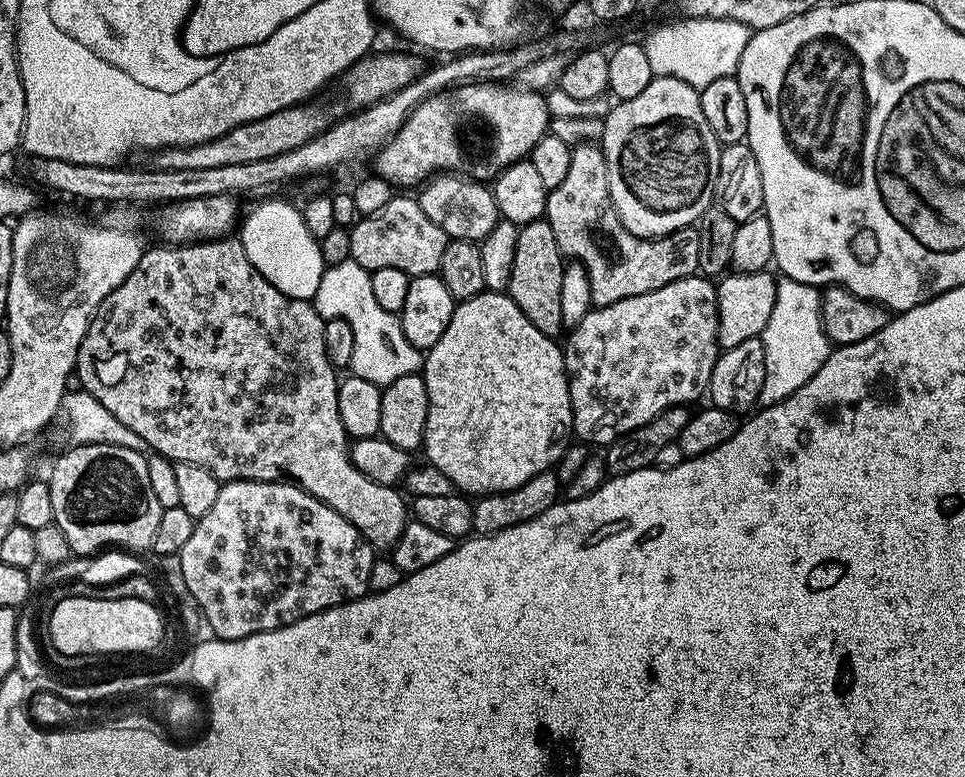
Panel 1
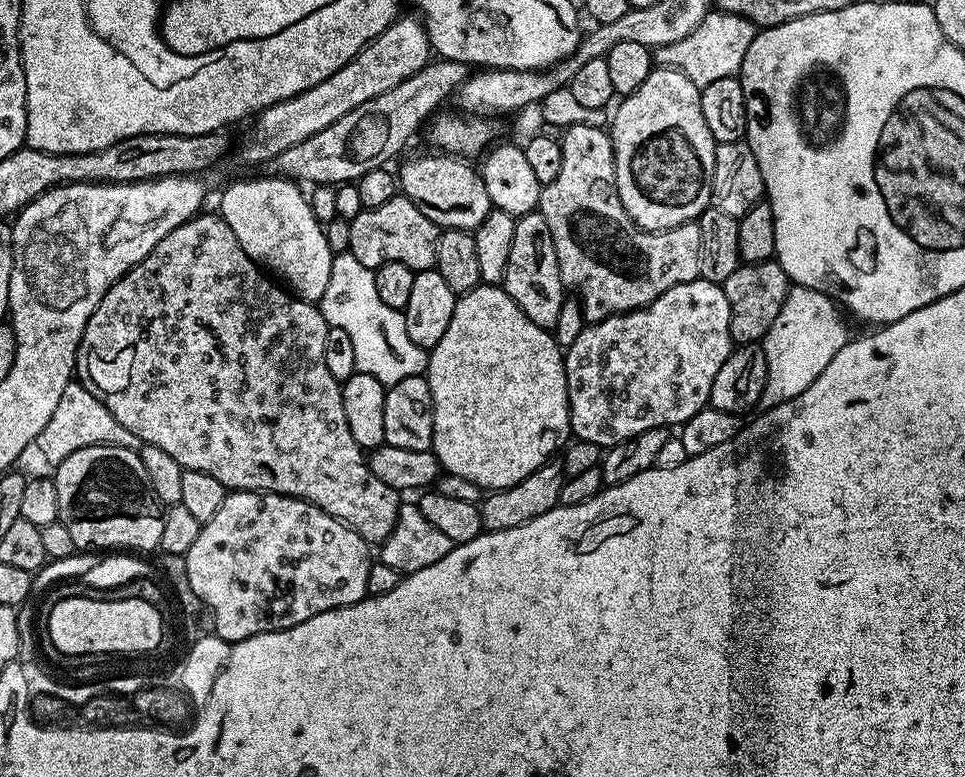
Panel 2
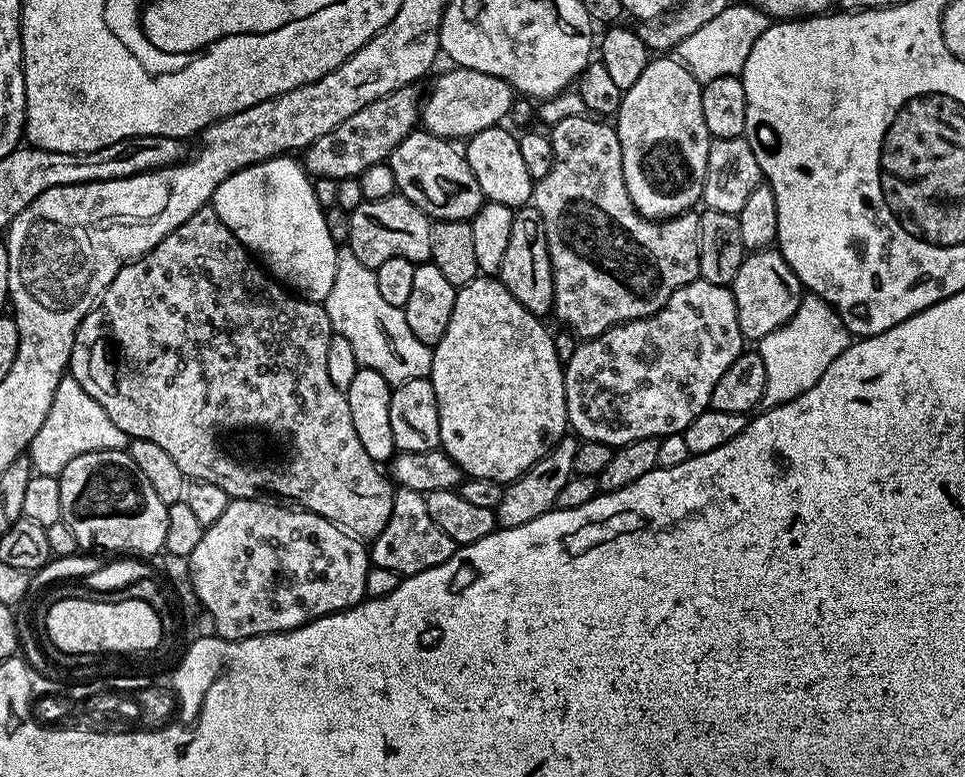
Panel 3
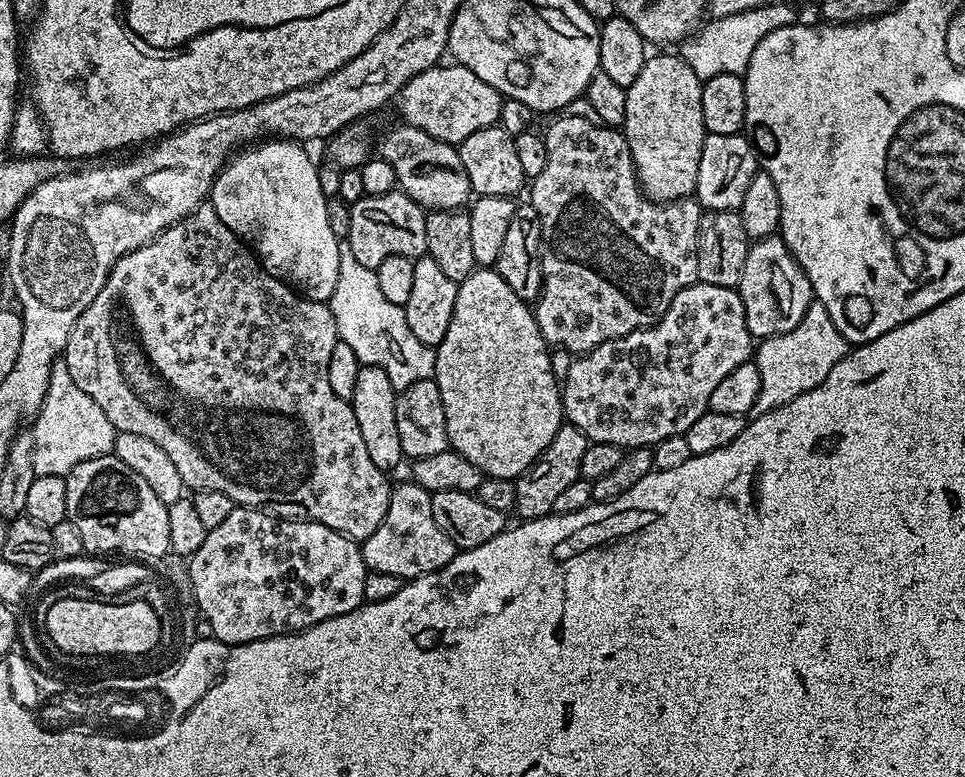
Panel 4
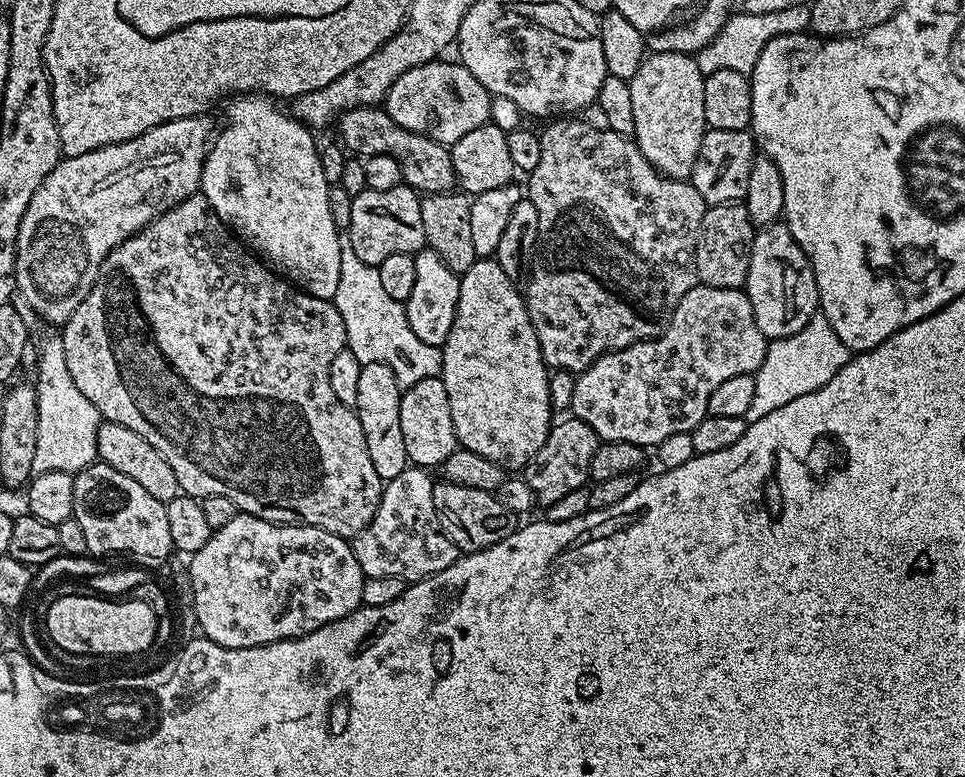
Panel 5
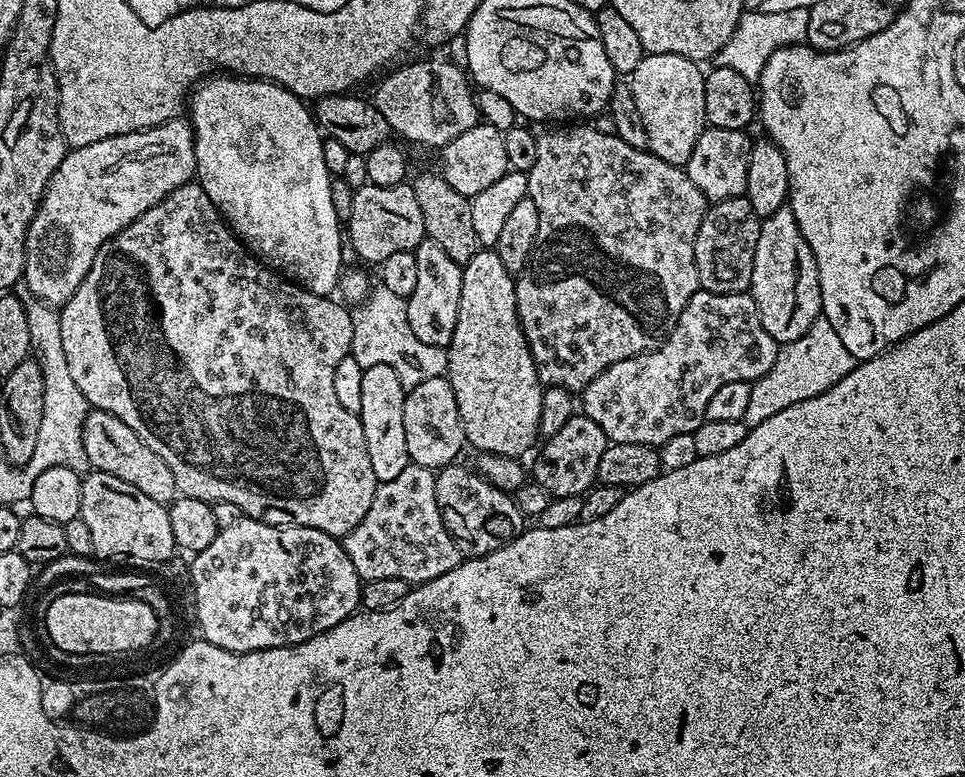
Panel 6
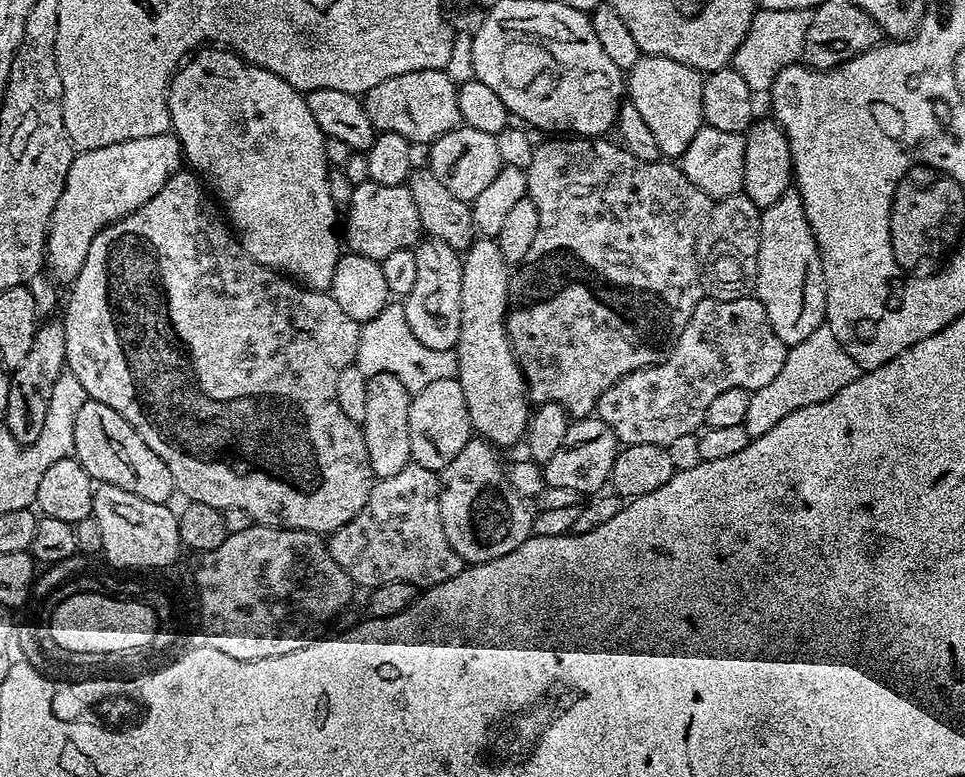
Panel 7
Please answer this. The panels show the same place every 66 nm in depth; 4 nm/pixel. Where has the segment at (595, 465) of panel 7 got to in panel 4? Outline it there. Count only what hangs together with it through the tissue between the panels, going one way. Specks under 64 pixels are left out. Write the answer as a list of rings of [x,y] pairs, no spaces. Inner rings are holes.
[[[565,422],[560,425],[558,434],[554,434],[554,442],[550,442],[546,451],[514,481],[516,486],[514,512],[515,515],[520,515],[521,521],[553,515],[554,501],[566,491],[566,486],[570,486],[570,482],[580,479],[582,457],[586,454],[589,443],[588,436],[582,434],[582,430],[578,430],[573,424]]]

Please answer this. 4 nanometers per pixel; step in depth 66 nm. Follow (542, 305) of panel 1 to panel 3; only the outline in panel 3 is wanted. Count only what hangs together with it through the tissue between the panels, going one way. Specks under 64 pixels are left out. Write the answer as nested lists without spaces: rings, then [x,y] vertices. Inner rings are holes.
[[[525,206],[514,215],[514,226],[510,230],[510,243],[502,258],[498,278],[535,316],[547,317],[552,312],[554,302],[554,274],[550,266],[550,250],[546,246],[546,230],[542,214],[534,206]]]

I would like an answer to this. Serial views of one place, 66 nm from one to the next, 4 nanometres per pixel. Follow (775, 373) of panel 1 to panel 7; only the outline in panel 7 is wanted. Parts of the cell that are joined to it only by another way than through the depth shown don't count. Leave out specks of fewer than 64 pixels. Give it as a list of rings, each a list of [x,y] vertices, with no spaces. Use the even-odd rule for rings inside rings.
[[[821,326],[806,338],[806,342],[798,342],[788,348],[786,362],[782,362],[782,370],[767,386],[762,386],[752,393],[750,407],[746,410],[743,425],[749,438],[766,434],[766,430],[782,422],[786,414],[794,414],[794,410],[802,410],[802,406],[814,406],[818,402],[826,402],[842,386],[850,386],[861,374],[861,368],[842,350],[842,342],[834,338],[834,330]]]

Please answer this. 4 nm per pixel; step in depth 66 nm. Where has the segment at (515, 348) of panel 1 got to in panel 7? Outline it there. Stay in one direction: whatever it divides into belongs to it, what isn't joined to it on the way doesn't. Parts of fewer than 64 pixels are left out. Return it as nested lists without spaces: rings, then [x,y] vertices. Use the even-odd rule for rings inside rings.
[[[477,238],[463,253],[462,322],[458,330],[456,376],[466,398],[472,431],[493,446],[518,445],[525,439],[530,417],[530,401],[519,368],[508,341],[508,282],[510,266],[502,258],[495,239]]]

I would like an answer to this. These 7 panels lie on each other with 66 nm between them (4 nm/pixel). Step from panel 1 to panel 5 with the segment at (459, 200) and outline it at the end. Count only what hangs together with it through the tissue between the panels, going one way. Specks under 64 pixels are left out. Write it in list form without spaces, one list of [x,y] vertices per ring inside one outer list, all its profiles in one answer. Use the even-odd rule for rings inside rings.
[[[365,106],[343,112],[338,117],[339,124],[339,143],[349,153],[360,158],[374,154],[390,154],[396,159],[398,166],[402,166],[403,183],[409,188],[415,188],[417,192],[427,194],[450,192],[457,187],[451,151],[437,140],[431,140],[428,136],[420,136],[417,132],[398,126],[398,122],[394,122],[394,118],[390,118],[383,107]]]

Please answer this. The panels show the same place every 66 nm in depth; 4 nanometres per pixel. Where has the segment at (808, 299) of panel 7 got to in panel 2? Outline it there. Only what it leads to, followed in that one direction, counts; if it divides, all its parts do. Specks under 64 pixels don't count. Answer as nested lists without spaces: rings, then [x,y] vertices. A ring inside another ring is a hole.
[[[770,259],[760,264],[741,263],[734,270],[734,274],[726,278],[722,287],[730,302],[730,334],[733,341],[737,345],[755,344],[763,341],[770,326],[774,326],[778,310],[782,310],[782,302],[786,302],[790,281],[786,270],[782,270],[782,266],[775,259]]]

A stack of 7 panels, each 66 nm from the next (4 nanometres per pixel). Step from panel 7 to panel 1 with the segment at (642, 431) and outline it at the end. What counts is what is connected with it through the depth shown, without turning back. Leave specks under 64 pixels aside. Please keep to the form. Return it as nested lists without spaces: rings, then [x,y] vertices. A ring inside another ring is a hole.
[[[703,275],[687,276],[678,282],[670,282],[650,294],[638,294],[634,298],[622,298],[610,306],[601,308],[593,307],[586,314],[576,328],[567,333],[568,345],[563,345],[564,371],[568,374],[568,393],[572,399],[572,431],[583,443],[589,446],[601,444],[607,446],[613,440],[624,436],[628,432],[634,431],[638,426],[650,422],[658,414],[662,414],[668,408],[679,408],[691,405],[691,400],[703,397],[708,391],[710,374],[714,370],[714,362],[718,355],[718,318],[716,317],[716,284],[711,279]]]

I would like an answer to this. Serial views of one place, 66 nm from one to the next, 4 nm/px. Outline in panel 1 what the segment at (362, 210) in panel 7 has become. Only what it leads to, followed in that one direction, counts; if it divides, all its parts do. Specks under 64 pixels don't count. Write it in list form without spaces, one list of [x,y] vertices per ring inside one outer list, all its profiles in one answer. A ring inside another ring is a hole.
[[[393,195],[386,206],[373,216],[361,216],[350,229],[350,259],[358,262],[369,273],[374,270],[386,270],[386,266],[394,266],[394,270],[402,270],[408,276],[431,276],[439,273],[442,262],[442,250],[446,250],[450,237],[435,222],[430,222],[426,214],[422,214],[419,199],[408,196]]]

